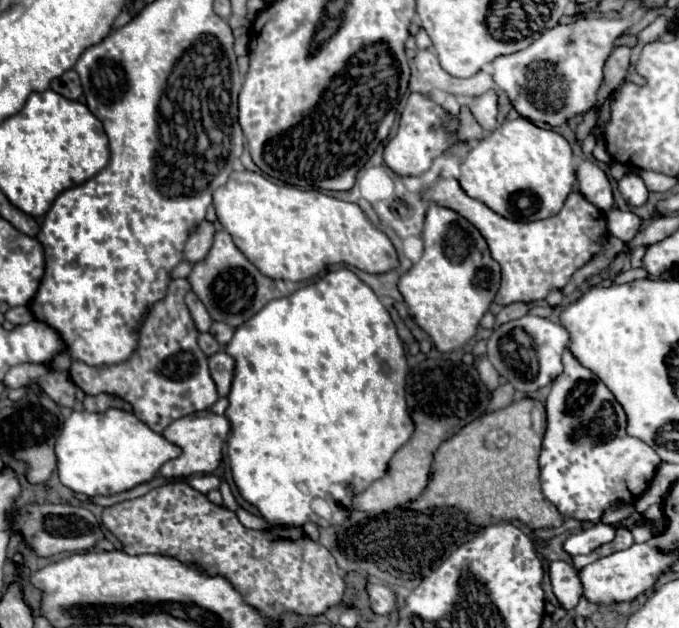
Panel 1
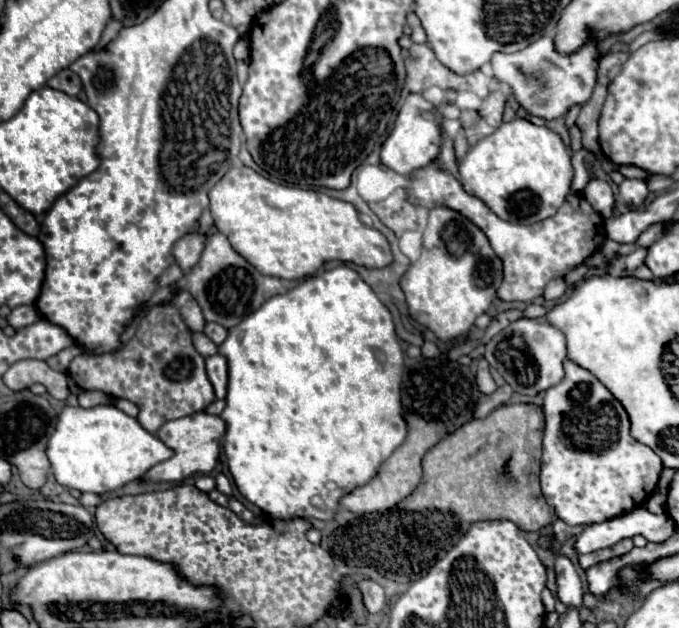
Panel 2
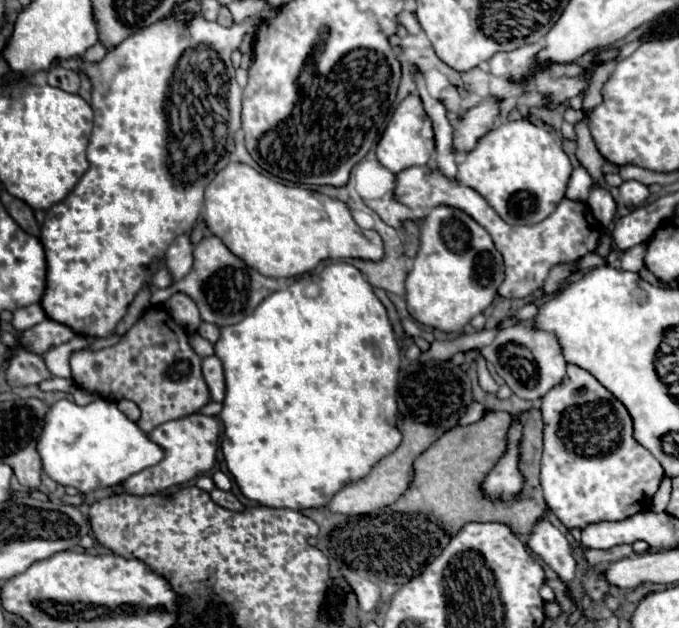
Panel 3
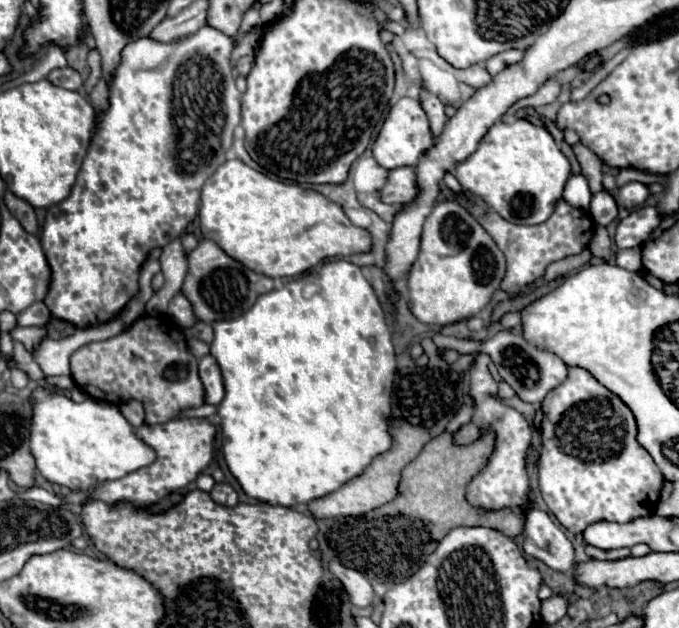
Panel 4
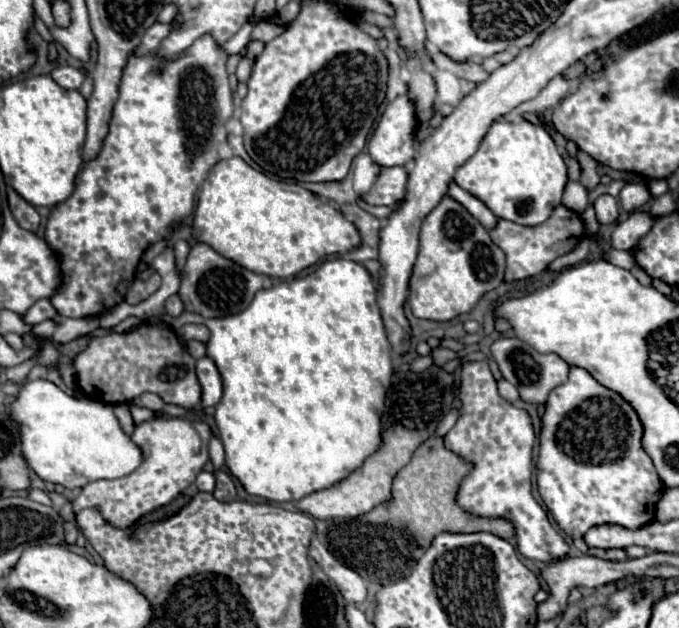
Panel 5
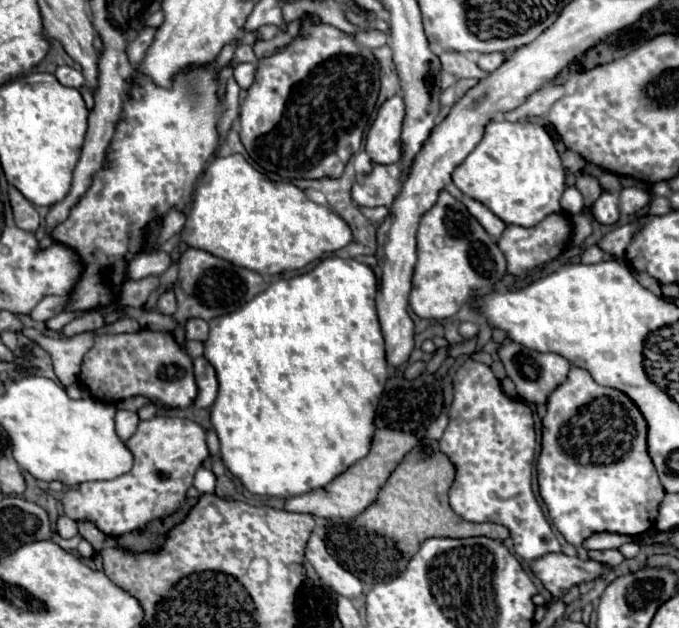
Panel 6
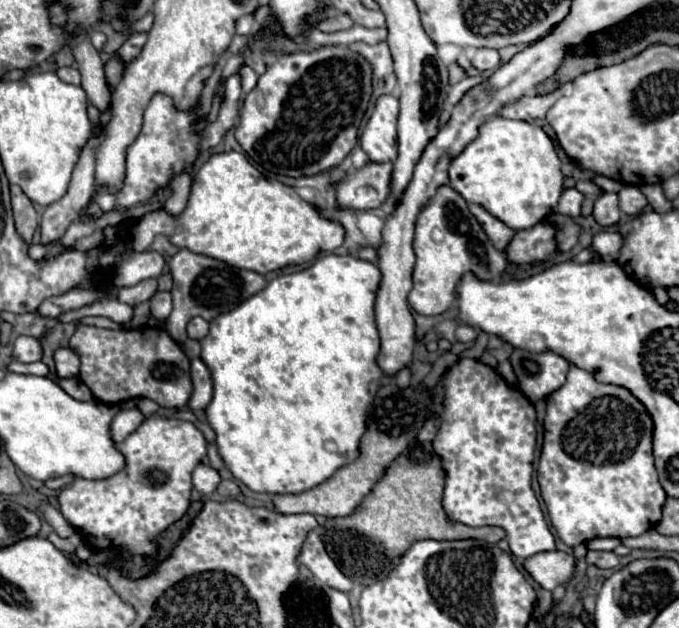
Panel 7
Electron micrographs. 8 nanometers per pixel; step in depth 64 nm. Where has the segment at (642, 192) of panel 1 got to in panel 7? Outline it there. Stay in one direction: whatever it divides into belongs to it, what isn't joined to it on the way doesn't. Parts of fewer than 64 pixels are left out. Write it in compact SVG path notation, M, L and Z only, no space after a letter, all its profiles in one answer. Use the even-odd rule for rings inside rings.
M624 186L618 192L618 198L620 198L620 210L628 216L636 216L648 206L646 196L636 186Z

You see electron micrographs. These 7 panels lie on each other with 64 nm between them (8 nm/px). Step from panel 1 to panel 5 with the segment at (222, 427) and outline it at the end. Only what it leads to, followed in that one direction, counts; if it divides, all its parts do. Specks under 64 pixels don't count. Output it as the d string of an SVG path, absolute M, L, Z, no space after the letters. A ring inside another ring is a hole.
M152 418L152 420L138 424L134 428L132 440L144 452L142 464L124 478L96 480L96 482L86 484L74 500L74 512L96 506L102 510L102 516L118 528L126 528L134 524L144 514L174 500L184 488L188 488L196 480L198 472L208 462L210 438L212 438L212 430L202 420Z

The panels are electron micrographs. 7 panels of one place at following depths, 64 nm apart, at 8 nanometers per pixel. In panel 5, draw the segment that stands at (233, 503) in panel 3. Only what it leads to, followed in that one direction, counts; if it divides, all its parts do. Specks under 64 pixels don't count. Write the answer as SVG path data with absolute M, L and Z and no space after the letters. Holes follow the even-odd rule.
M216 472L216 488L214 488L214 498L220 502L232 502L236 500L236 488L234 482L230 480L230 476L226 472Z

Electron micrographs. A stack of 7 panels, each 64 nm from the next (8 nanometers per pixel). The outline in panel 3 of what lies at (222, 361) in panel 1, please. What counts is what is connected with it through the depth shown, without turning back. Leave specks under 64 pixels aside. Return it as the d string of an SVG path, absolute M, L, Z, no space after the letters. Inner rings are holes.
M208 356L202 360L202 374L204 380L210 388L210 396L214 402L222 402L224 400L224 368L222 368L222 360L218 360L218 356Z

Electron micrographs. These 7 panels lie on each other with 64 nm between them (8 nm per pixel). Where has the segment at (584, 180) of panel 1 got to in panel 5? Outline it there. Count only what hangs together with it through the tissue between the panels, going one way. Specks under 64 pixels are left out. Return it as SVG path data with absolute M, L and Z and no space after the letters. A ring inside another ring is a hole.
M602 194L594 200L594 210L600 224L612 224L619 217L618 200L610 194Z

